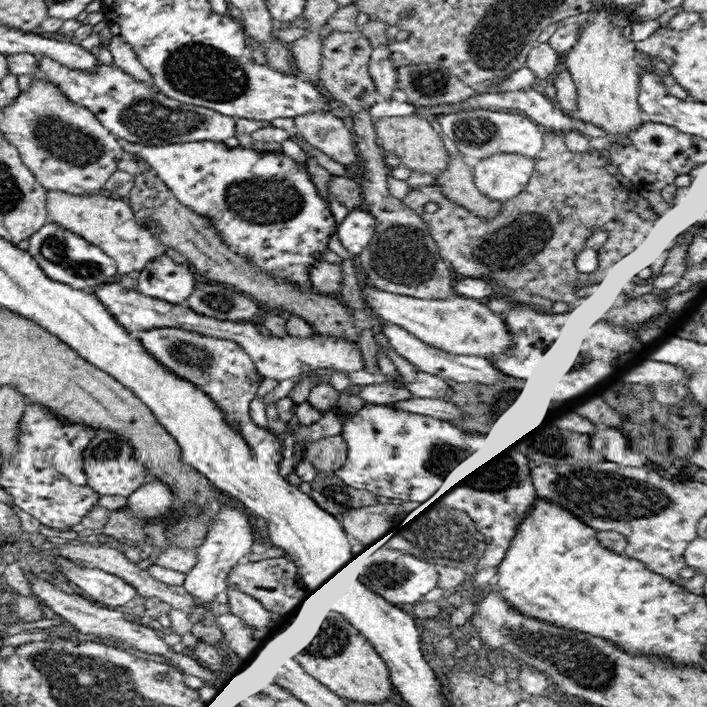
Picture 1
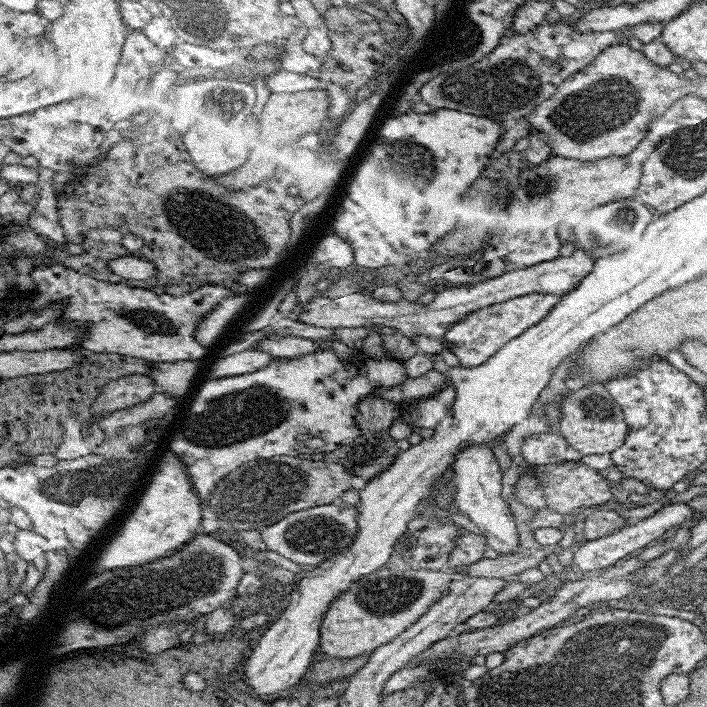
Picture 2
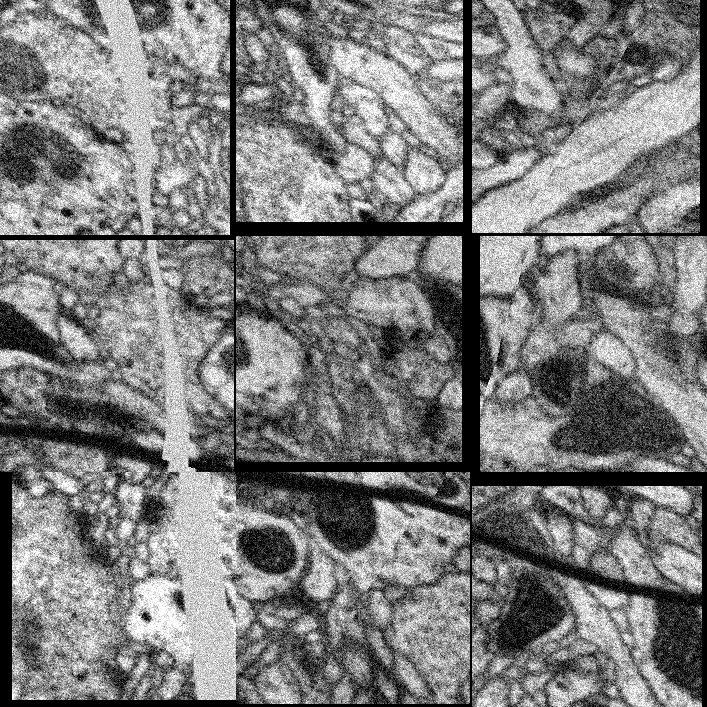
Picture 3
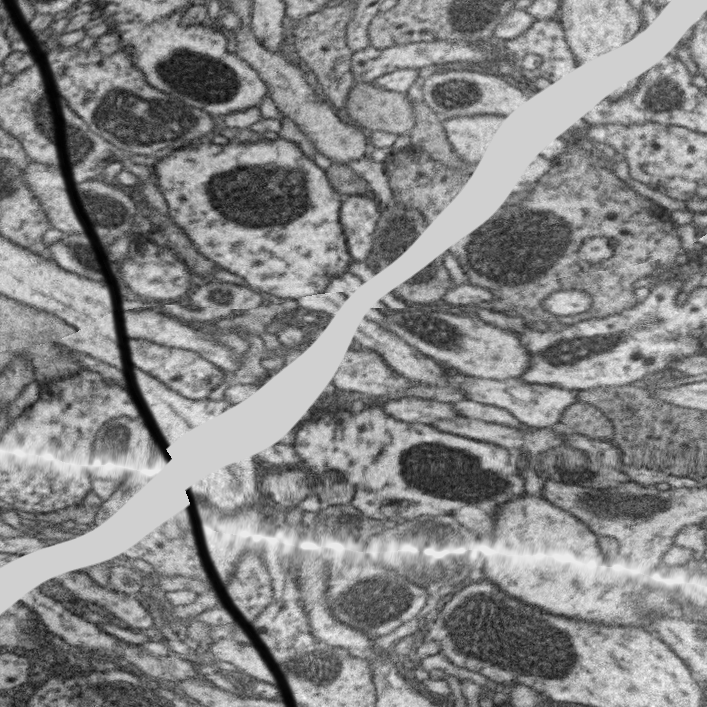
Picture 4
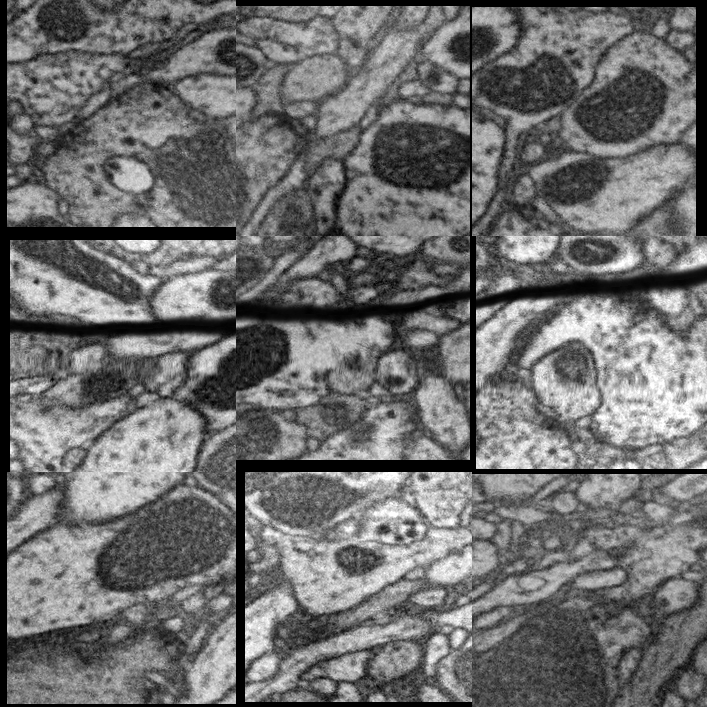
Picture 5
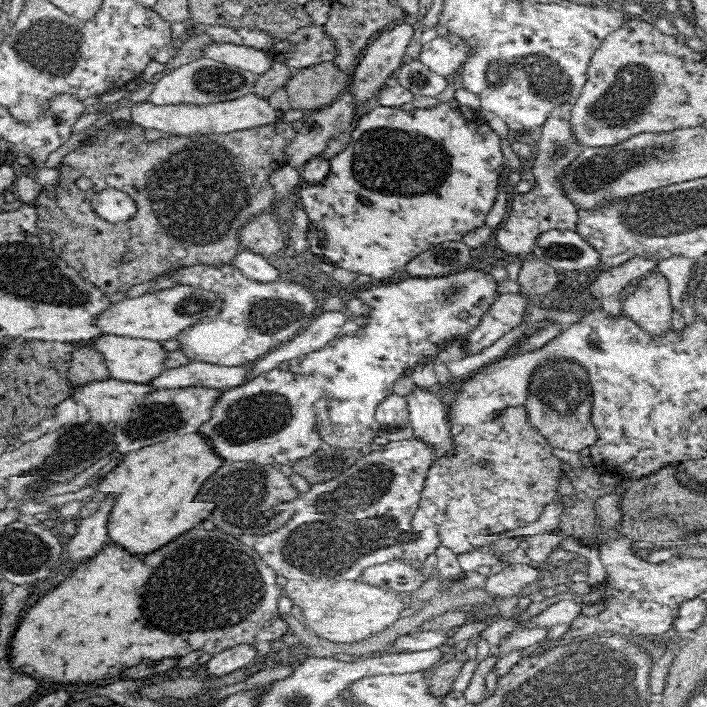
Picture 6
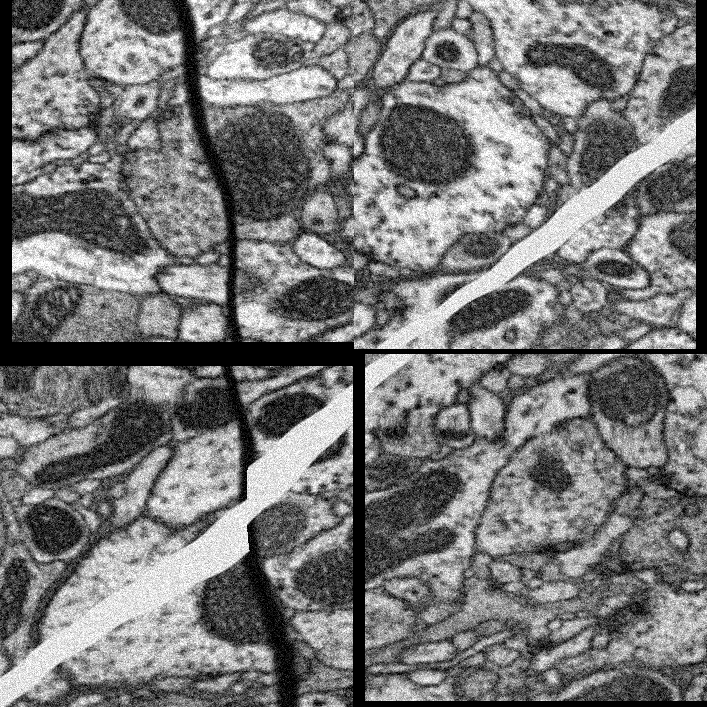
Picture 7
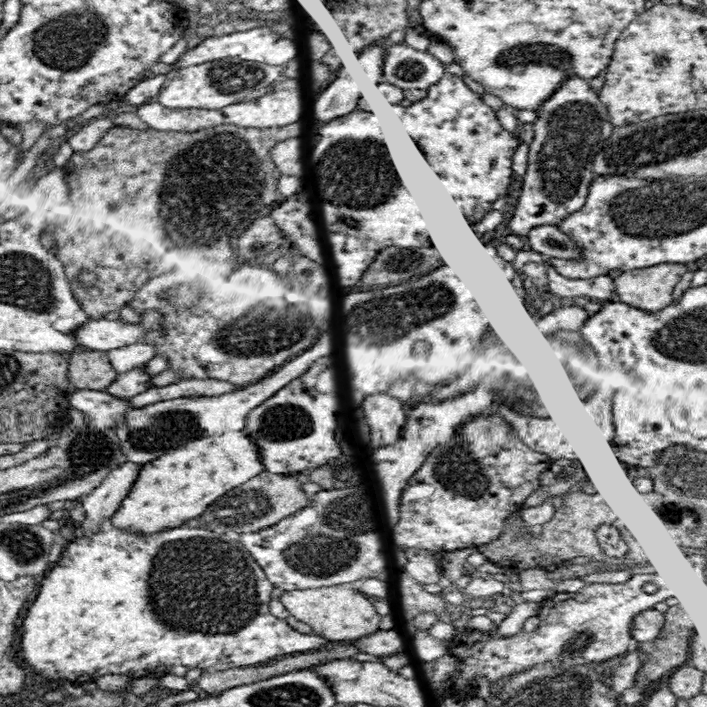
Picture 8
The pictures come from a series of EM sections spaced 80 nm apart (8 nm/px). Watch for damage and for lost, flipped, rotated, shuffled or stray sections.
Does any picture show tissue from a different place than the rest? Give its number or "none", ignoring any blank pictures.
3

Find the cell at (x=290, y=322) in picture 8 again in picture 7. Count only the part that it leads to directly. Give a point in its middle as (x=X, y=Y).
(x=297, y=302)

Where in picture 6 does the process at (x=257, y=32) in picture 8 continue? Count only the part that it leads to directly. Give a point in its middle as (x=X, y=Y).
(x=246, y=58)

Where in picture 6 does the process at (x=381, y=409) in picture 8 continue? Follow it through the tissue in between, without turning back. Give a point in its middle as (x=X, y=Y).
(x=428, y=419)

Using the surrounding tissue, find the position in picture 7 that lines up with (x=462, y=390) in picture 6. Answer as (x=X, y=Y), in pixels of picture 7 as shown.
(x=530, y=401)

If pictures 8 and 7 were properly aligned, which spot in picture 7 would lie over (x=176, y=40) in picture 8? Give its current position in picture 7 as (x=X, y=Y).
(x=223, y=13)

